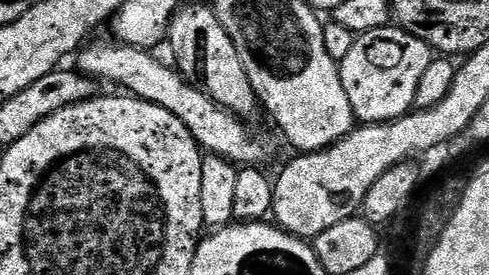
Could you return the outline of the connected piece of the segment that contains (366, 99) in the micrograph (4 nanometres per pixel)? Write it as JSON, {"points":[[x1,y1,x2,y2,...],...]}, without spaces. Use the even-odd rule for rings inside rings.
{"points":[[396,24,358,34,355,44,351,44,351,52,339,63,343,92,347,92,347,100,351,100,354,119,361,124,394,122,410,113,414,109,419,79,434,57,435,52,426,42]]}

